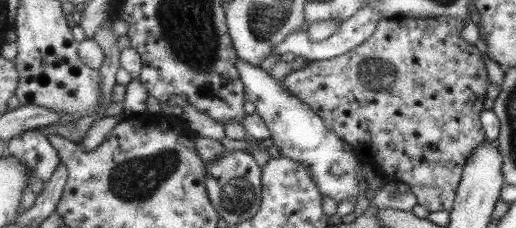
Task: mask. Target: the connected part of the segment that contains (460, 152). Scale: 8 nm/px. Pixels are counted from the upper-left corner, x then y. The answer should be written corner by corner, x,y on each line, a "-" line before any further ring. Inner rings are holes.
437,17
437,19
403,19
403,21
393,21
393,19
381,19
375,27
375,33
359,47
347,51
345,55
333,57
329,61
311,61
307,67
299,69
299,71
291,71
287,77
283,77
283,87
295,95
299,101
303,101
315,115
319,115
325,123
325,127
335,133
339,139
343,139
347,145
353,147
355,155
359,157
359,163
363,165
373,165
377,171
381,171
387,179
387,183
403,183
409,187
409,191
417,197
417,205
421,205
425,211
451,211
453,209
453,201
457,195
457,185
461,181
461,173
463,173
463,165
467,161
467,157
473,153
473,149
477,149
483,141
485,141
485,131
481,127
481,113
483,113
483,99
489,87
489,79
485,73
485,65
483,65
483,49
475,47
467,41
463,41
459,35
461,27
465,23
459,19
451,19
451,17

